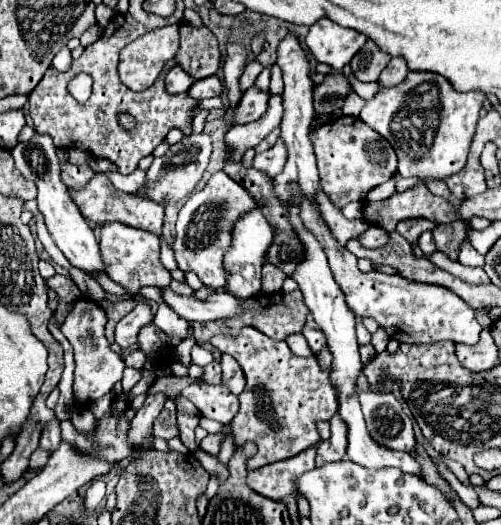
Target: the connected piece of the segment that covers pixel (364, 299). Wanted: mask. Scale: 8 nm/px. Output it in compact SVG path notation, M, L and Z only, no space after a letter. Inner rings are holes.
M288 183L288 191L292 191L292 199L300 211L300 219L304 227L320 241L326 251L332 275L346 295L346 305L356 317L372 317L378 325L382 325L388 335L400 343L436 343L436 341L454 341L474 345L478 343L482 327L474 317L474 309L460 299L454 291L442 285L430 283L416 283L402 279L400 275L386 275L378 271L362 273L358 269L358 257L352 255L344 245L340 245L328 223L318 213L320 209L314 207L310 199L306 199L298 187L298 183Z

